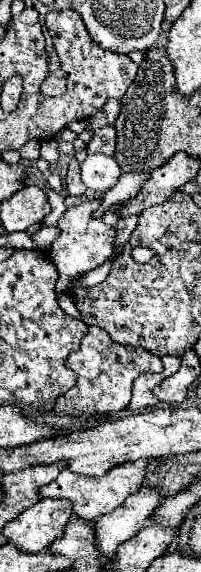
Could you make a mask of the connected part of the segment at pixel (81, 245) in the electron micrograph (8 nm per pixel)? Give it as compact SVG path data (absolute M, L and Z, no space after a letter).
M99 199L71 207L65 211L65 215L57 223L57 227L61 229L61 235L51 243L51 247L47 251L49 259L55 263L55 267L59 271L59 279L55 285L57 295L69 295L69 285L73 283L73 279L77 279L85 271L91 271L91 269L103 265L113 255L115 229L105 225L101 219L91 217L91 213L97 207L99 207Z

